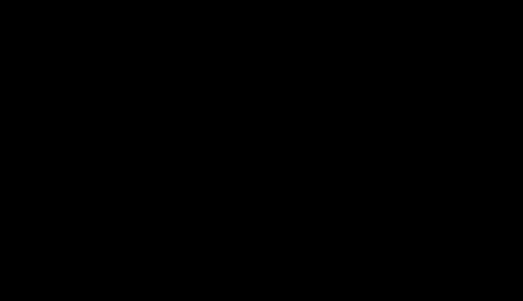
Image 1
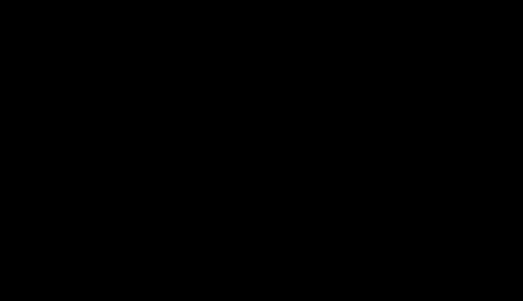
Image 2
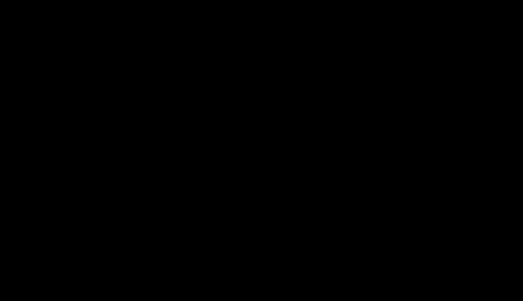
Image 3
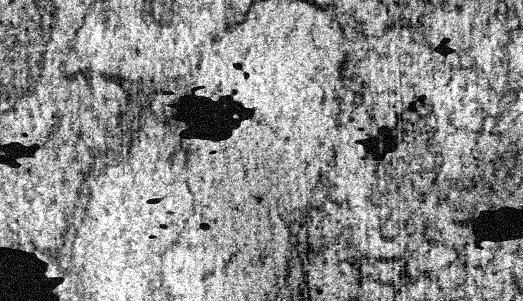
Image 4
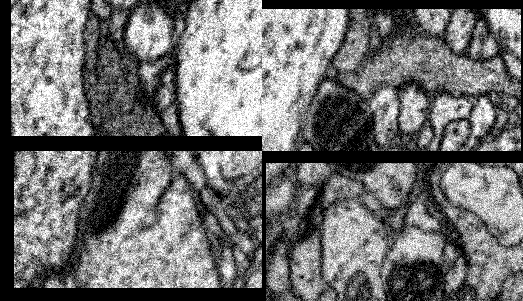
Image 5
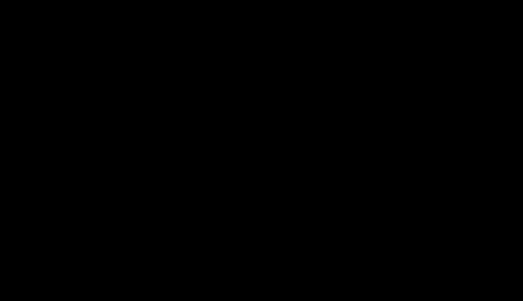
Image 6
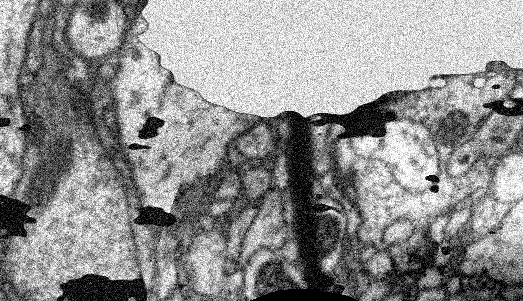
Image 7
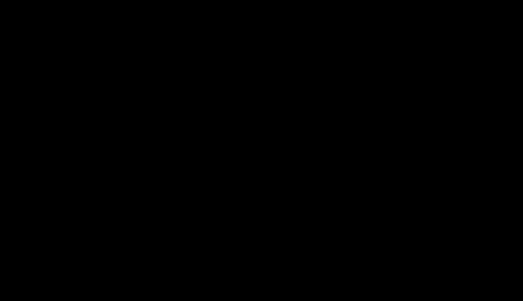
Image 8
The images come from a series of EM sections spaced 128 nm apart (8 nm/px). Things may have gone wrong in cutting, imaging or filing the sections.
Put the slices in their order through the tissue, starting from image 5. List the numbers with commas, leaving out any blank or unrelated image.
5, 7, 4

